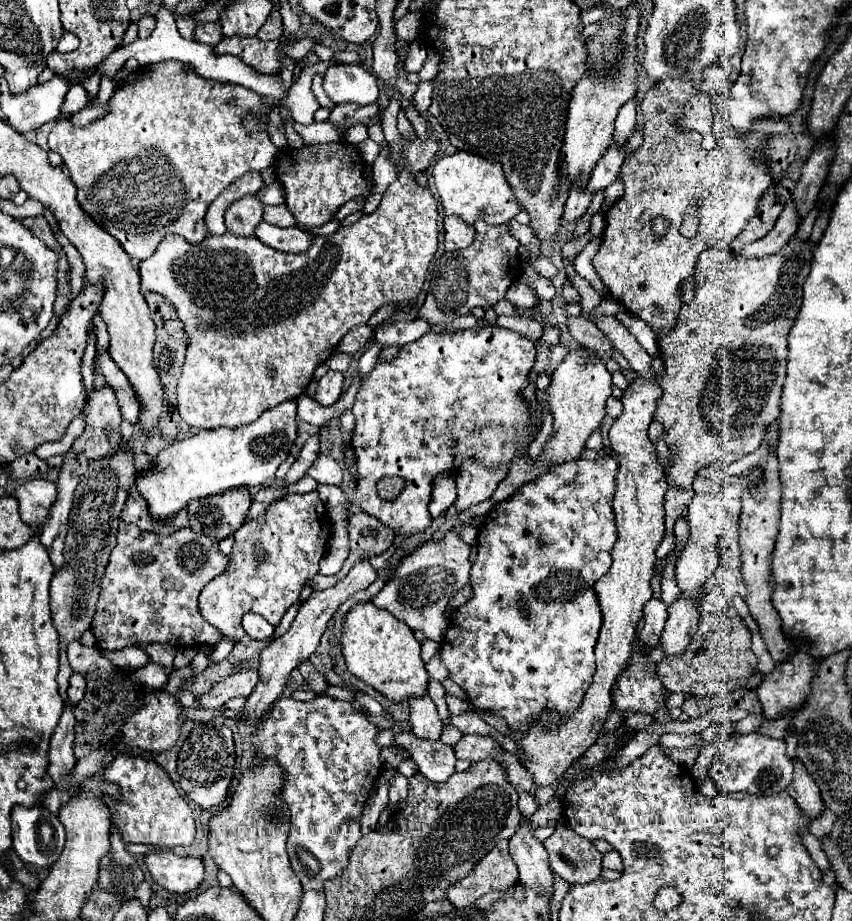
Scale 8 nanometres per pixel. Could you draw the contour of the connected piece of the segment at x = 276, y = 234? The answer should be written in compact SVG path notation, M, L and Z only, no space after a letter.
M262 220L256 226L256 238L280 252L304 252L308 250L308 246L312 244L312 236L302 232L300 228L292 226L292 228L278 228L268 224L266 220Z

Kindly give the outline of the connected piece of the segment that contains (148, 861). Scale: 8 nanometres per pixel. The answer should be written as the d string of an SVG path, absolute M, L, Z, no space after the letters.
M172 851L146 855L144 863L152 878L172 894L186 894L204 880L204 864L194 857L179 857Z

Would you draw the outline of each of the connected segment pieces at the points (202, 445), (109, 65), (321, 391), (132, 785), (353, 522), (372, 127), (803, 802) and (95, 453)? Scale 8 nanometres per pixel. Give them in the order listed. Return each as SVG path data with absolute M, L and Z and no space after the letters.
M286 400L286 402L278 404L276 408L264 412L256 422L246 424L246 426L200 430L188 438L174 440L164 450L160 450L152 468L138 472L136 488L144 496L148 510L150 510L150 516L156 522L162 522L162 524L172 522L176 518L176 514L196 498L224 494L224 492L234 490L234 488L262 488L264 484L268 484L274 478L280 462L288 456L288 450L292 448L292 444L296 440L296 430L298 430L298 426L296 426L296 400Z
M160 6L160 10L156 12L156 28L154 32L144 38L144 40L134 40L132 44L128 46L120 46L118 50L114 50L112 54L108 54L96 68L94 72L98 72L100 76L108 76L110 80L116 82L116 76L118 72L122 70L124 62L128 58L136 58L138 64L154 64L154 62L162 62L162 60L180 60L188 66L194 68L194 72L202 78L208 78L208 80L216 80L216 82L222 82L222 84L240 84L244 88L250 88L266 98L272 98L272 100L282 100L284 98L284 88L282 88L282 80L276 78L276 76L270 76L270 74L260 74L256 72L252 66L244 64L238 56L232 56L232 54L216 54L214 52L214 46L208 46L208 44L202 44L202 42L194 42L194 40L186 40L180 36L178 28L176 28L176 20L174 20L174 14L170 8L166 6Z
M328 370L328 374L324 374L324 376L318 380L316 400L318 400L322 406L332 406L332 404L340 398L342 386L344 386L344 374L342 374L342 372Z
M118 754L102 774L104 780L120 786L120 800L108 798L106 804L112 810L112 824L122 832L124 842L152 844L160 848L186 846L194 840L194 816L190 806L174 788L170 776L150 758Z
M354 512L348 520L348 540L350 540L350 554L344 560L344 566L340 572L332 576L316 576L310 580L310 586L314 590L324 590L328 586L334 586L338 580L342 580L350 568L362 560L368 560L372 556L380 556L394 544L394 532L384 526L380 520L372 518L366 512Z
M338 104L328 122L334 124L340 132L342 132L342 142L344 142L344 136L346 136L346 130L354 124L366 124L368 128L368 134L374 142L378 144L386 144L384 142L384 136L382 136L382 128L380 128L380 110L378 110L378 104L370 104L370 106L358 106L358 104Z
M794 758L794 780L786 790L794 800L798 800L798 806L806 816L820 816L820 808L824 808L820 790L798 758Z
M104 384L102 388L94 388L88 394L84 418L86 428L72 446L76 454L86 454L88 460L96 460L120 448L120 408L114 390L108 384Z

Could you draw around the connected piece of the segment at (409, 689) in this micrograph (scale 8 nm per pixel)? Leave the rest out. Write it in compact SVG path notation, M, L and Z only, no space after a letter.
M356 602L348 614L344 616L344 628L340 636L340 646L342 646L342 656L346 658L348 670L358 676L362 682L370 684L378 692L382 692L388 700L400 702L408 696L420 696L428 688L428 672L422 664L420 658L420 644L414 638L412 628L408 628L404 622L396 620L390 612L376 608L372 602Z

